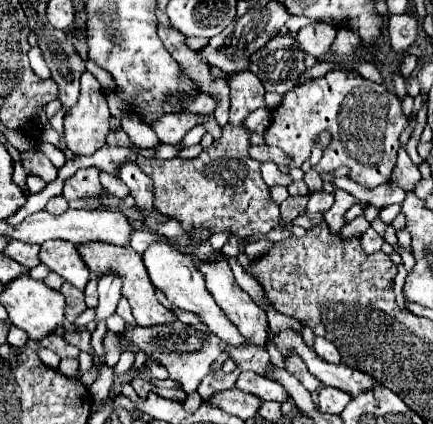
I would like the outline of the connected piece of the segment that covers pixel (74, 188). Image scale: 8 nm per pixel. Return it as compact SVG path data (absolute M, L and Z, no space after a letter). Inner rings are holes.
M86 167L80 169L74 177L70 177L64 185L64 197L68 201L72 199L88 199L92 210L98 209L100 206L100 193L102 193L102 185L98 179L98 169L96 167Z

